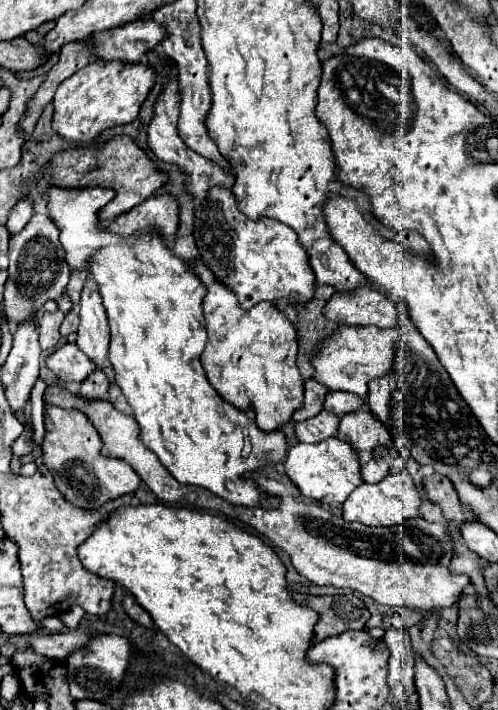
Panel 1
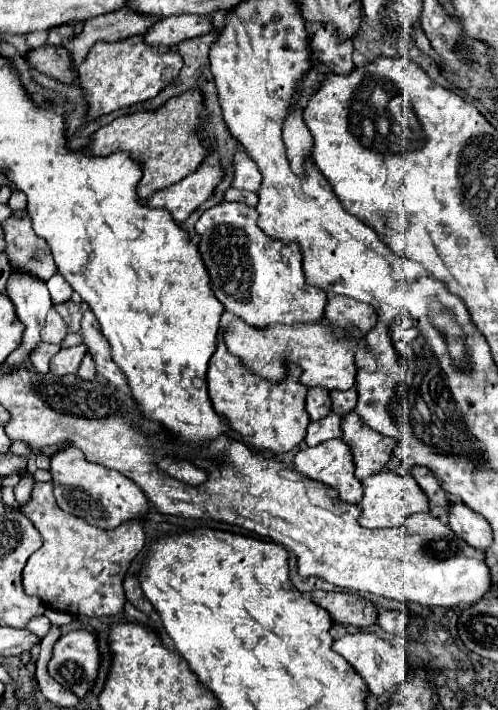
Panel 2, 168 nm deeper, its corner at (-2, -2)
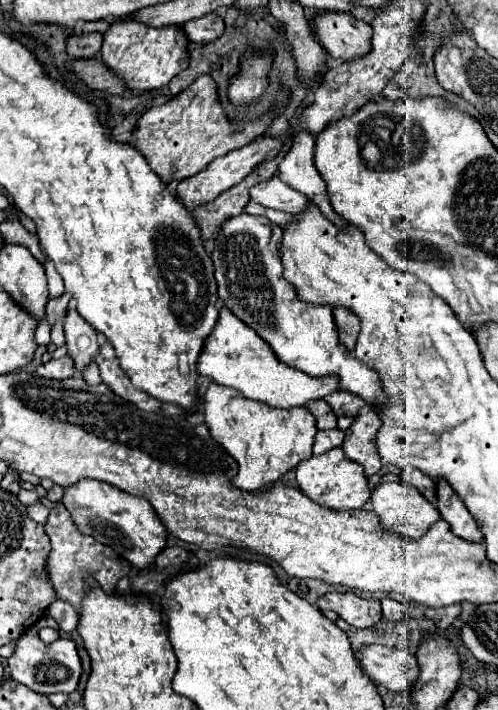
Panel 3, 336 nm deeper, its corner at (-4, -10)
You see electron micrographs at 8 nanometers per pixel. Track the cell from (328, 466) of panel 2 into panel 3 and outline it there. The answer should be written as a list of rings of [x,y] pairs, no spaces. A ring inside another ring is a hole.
[[[342,447],[330,449],[328,453],[322,453],[322,455],[312,455],[310,459],[302,461],[296,467],[296,481],[298,481],[298,487],[304,489],[306,495],[314,497],[322,505],[328,505],[330,509],[336,509],[336,511],[362,509],[370,501],[370,489],[362,473],[362,467],[346,459]]]

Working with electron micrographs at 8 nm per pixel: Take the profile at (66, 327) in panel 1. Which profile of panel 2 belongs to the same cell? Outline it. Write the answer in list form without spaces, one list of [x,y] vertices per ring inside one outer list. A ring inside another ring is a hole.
[[[70,299],[60,305],[54,305],[54,309],[62,315],[62,319],[68,325],[68,333],[78,333],[81,329],[82,311],[80,311],[80,301]]]

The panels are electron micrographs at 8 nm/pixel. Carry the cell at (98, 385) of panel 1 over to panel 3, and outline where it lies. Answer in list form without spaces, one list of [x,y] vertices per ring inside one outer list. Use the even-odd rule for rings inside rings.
[[[72,303],[68,307],[66,319],[64,319],[64,331],[66,331],[68,355],[74,359],[76,375],[80,377],[84,373],[84,369],[92,363],[94,353],[98,353],[96,329],[80,317],[80,313],[76,311],[76,307]]]

